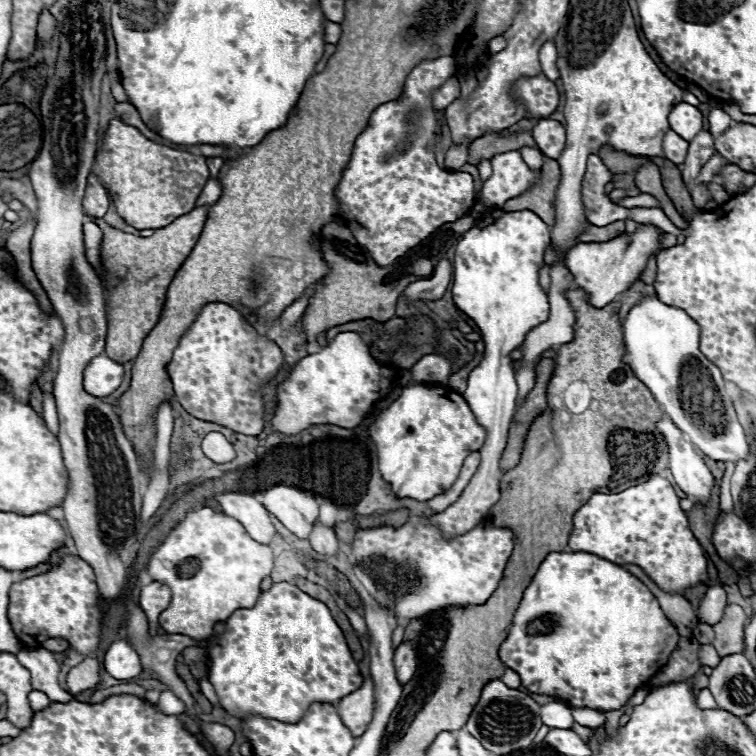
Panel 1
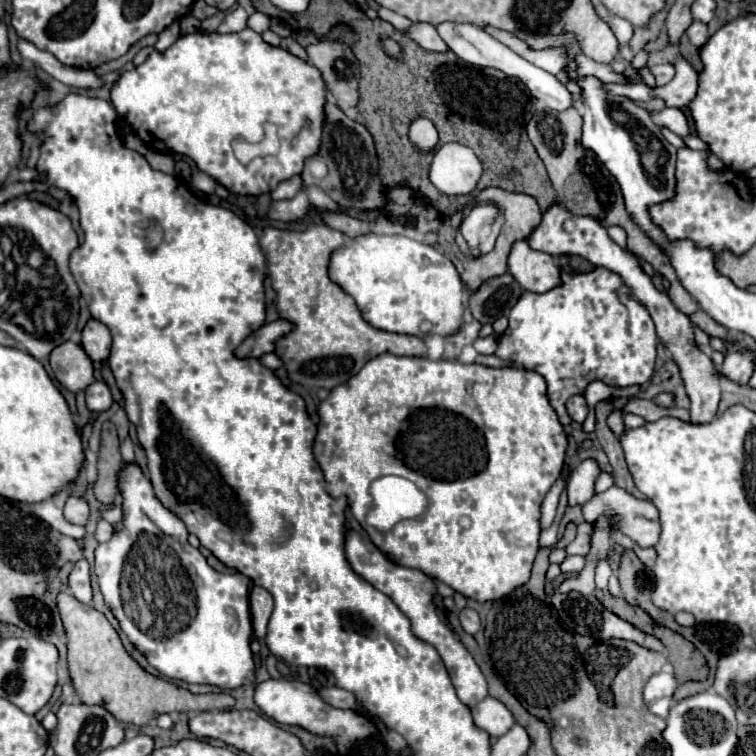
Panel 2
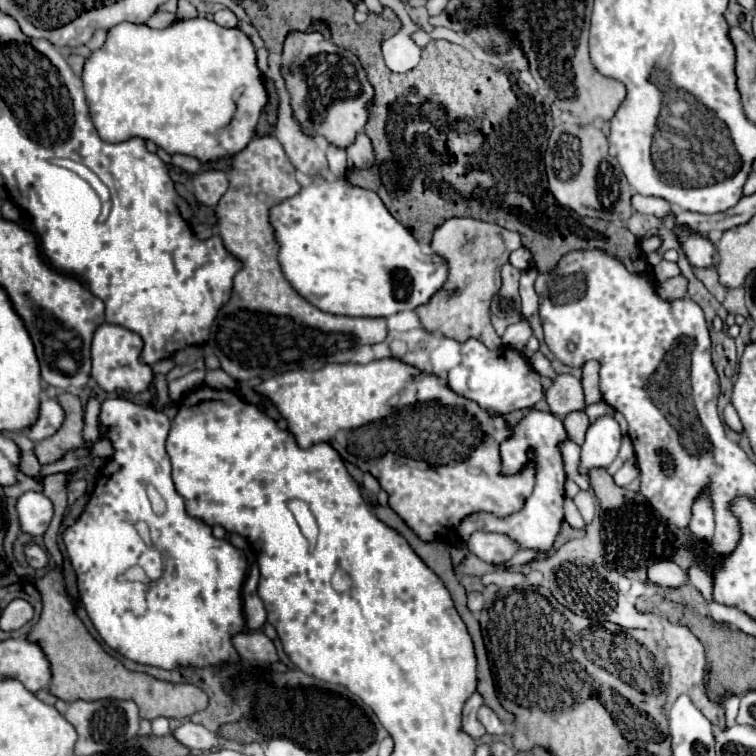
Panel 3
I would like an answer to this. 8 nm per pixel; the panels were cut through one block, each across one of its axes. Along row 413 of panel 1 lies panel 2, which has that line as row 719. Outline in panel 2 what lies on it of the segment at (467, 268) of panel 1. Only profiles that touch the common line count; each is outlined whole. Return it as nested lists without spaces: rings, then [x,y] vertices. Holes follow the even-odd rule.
[[[486,696],[482,702],[478,702],[472,708],[472,718],[474,718],[474,724],[480,730],[488,732],[492,738],[504,736],[516,722],[512,718],[512,712],[492,696]]]

